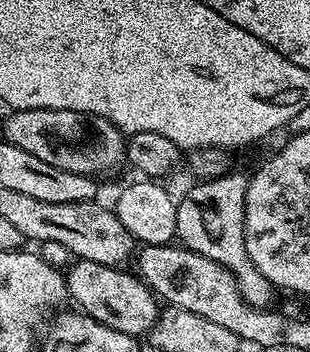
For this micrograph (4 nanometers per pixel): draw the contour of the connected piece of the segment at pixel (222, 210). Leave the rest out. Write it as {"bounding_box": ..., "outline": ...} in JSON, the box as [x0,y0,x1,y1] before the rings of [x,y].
{"bounding_box":[177,170,276,309],"outline":[[[233,170],[222,177],[194,183],[195,186],[177,202],[177,238],[184,247],[228,269],[247,304],[270,309],[274,305],[276,287],[255,267],[246,248],[245,204],[248,179],[247,174]]]}

